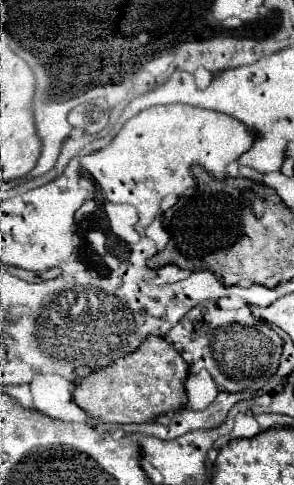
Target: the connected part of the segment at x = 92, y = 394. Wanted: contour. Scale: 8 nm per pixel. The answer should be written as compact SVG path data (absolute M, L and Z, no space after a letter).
M150 336L134 354L120 358L108 368L88 374L74 390L76 404L100 422L150 422L166 412L182 410L188 404L184 382L188 378L188 362L164 338Z

